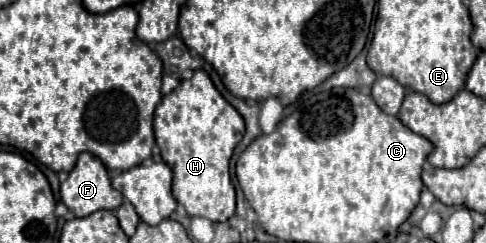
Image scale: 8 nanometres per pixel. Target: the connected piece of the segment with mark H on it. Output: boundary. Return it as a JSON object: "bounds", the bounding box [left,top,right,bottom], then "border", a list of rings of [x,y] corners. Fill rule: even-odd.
{"bounds":[154,71,244,223],"border":[[[194,71],[194,77],[188,81],[180,81],[180,85],[170,93],[164,95],[160,105],[154,113],[154,135],[156,145],[160,147],[164,163],[172,169],[172,195],[174,199],[184,205],[186,213],[190,217],[206,217],[212,223],[224,223],[234,215],[236,209],[236,193],[230,181],[228,161],[232,157],[232,151],[236,143],[244,135],[244,119],[242,115],[216,91],[210,77],[204,71]]]}

